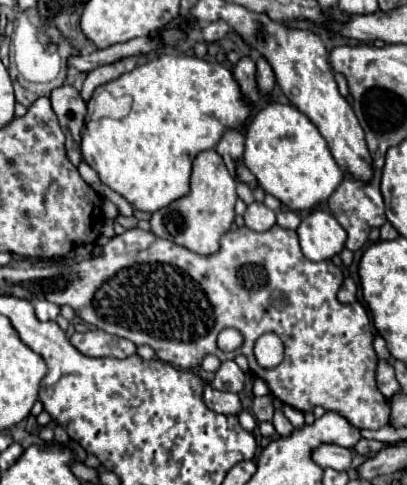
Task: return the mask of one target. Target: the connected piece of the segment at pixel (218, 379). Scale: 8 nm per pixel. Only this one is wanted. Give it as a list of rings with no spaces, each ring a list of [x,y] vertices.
[[[224,361],[220,365],[220,369],[216,371],[216,377],[212,379],[212,387],[220,389],[220,391],[240,393],[244,387],[244,379],[246,379],[246,375],[236,365],[236,361]]]

